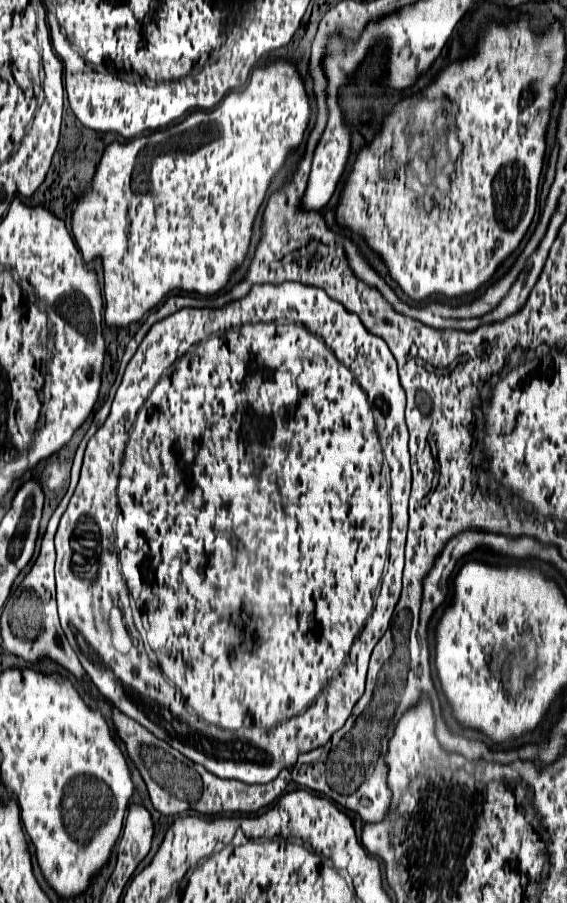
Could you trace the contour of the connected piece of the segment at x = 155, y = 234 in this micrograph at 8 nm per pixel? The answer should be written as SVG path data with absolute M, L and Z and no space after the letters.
M274 60L266 66L254 68L250 74L250 80L246 86L242 86L240 90L232 90L224 96L224 100L206 112L194 112L190 114L186 120L168 126L164 130L152 132L150 136L140 136L130 140L128 144L110 144L104 150L104 156L98 164L96 176L92 186L86 190L86 194L80 198L80 202L74 208L72 214L72 232L74 238L78 242L78 248L84 256L86 262L90 262L92 258L102 258L102 266L104 266L104 300L106 300L106 310L104 310L104 320L108 326L128 326L132 322L138 322L150 308L154 308L170 290L186 290L186 292L198 292L198 294L214 294L220 288L226 286L230 274L234 272L236 266L242 264L246 252L248 252L248 244L250 244L250 236L252 236L252 224L254 224L254 216L260 208L260 204L266 198L268 186L272 176L282 168L286 156L290 150L298 148L304 136L304 130L308 126L308 118L310 118L310 104L308 104L308 94L304 90L302 78L296 72L296 66L288 60Z

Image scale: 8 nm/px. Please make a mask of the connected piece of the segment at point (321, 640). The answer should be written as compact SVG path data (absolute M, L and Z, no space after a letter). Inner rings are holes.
M298 282L256 284L248 296L236 302L228 302L222 308L182 308L176 314L156 322L126 366L108 420L88 442L80 482L60 520L54 538L60 622L70 646L82 662L82 668L92 678L100 694L106 696L120 712L148 728L152 734L168 742L192 762L202 764L218 778L232 778L244 784L266 784L274 780L282 768L290 768L296 762L298 754L324 746L330 736L344 726L354 704L364 692L364 680L372 648L376 646L380 636L384 636L402 588L400 578L404 568L404 544L408 530L408 502L412 481L405 406L405 391L402 390L396 360L388 344L382 338L364 330L360 318L346 312L342 304L330 300L322 288L304 286ZM198 342L202 344L196 348L196 352L186 354L186 350L190 350L190 346ZM378 398L394 398L394 406L390 402L384 408L384 402L378 402Z

